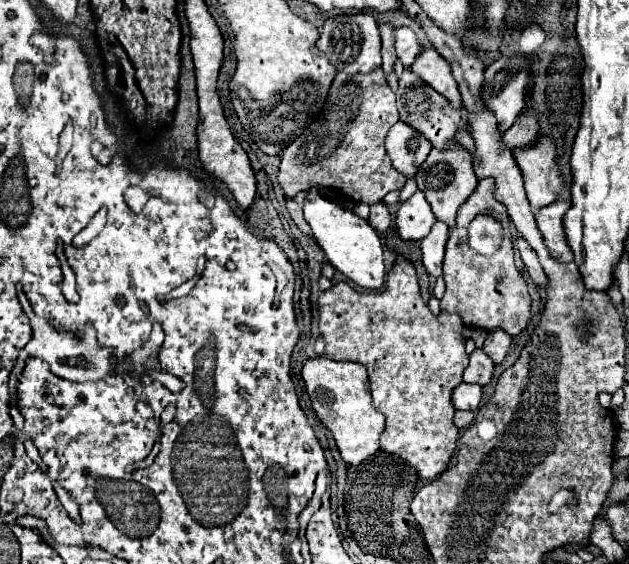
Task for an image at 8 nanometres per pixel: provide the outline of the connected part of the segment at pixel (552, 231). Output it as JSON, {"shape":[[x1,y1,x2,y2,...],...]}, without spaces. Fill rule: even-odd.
{"shape":[[555,201,553,205,541,207,535,213,535,221,543,235,545,247,549,249,549,255,559,263,573,261,573,253,569,253,569,245,565,245,565,235,561,229,561,217,565,215,565,209,569,209,569,201]]}

